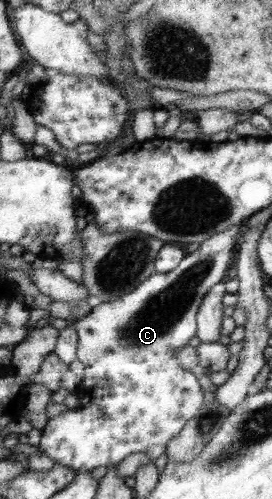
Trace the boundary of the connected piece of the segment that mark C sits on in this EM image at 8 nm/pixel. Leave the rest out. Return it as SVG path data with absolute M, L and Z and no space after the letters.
M239 223L201 242L199 248L187 253L175 269L167 273L156 271L133 293L116 301L101 303L77 320L76 359L84 365L84 377L77 388L81 405L48 419L41 430L40 451L61 465L89 472L101 465L109 468L132 453L146 452L152 445L166 446L171 439L179 436L183 427L203 405L204 391L198 376L187 371L178 360L178 351L195 337L195 331L198 331L198 323L195 323L198 309L206 294L223 282L241 237L241 225L245 224Z

